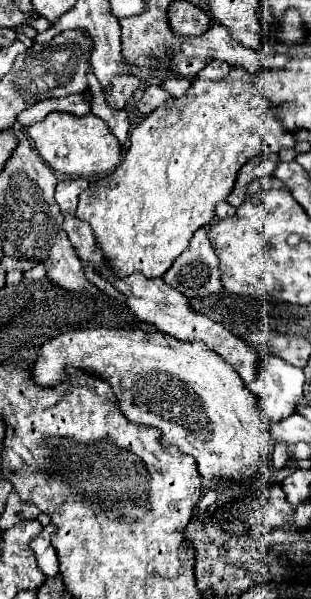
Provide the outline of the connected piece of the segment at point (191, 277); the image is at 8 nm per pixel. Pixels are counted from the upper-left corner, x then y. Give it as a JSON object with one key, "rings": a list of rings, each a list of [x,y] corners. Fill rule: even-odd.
{"rings":[[[209,226],[199,228],[183,254],[163,274],[165,282],[185,296],[197,298],[221,290],[219,258],[207,238]]]}

